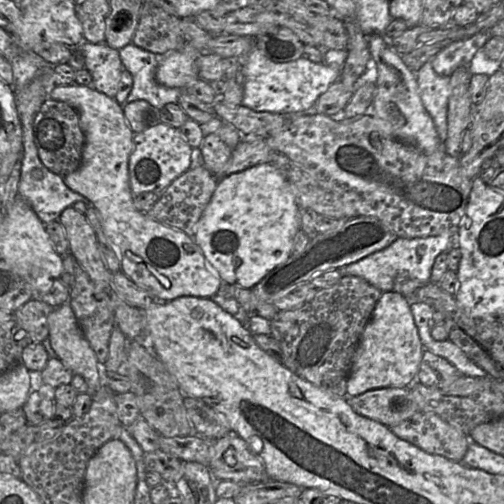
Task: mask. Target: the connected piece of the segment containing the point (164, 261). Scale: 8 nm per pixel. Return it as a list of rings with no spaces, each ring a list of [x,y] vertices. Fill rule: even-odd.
[[[75,82],[70,85],[55,86],[49,97],[68,103],[80,114],[85,135],[82,162],[76,171],[63,177],[64,182],[70,189],[93,203],[106,237],[120,250],[121,271],[139,287],[153,294],[158,301],[172,301],[181,296],[210,298],[217,294],[223,281],[193,236],[150,218],[134,204],[134,194],[129,182],[129,157],[133,150],[135,133],[126,121],[123,105],[115,98],[96,90],[92,85],[80,85]]]

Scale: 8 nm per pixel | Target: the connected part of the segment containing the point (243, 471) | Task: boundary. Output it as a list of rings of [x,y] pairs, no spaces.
[[[236,432],[209,441],[209,445],[209,469],[216,481],[250,484],[269,480],[262,459]]]

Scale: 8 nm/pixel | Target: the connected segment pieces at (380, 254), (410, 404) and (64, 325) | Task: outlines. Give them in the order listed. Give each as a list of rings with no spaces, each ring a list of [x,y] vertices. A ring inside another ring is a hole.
[[[443,233],[428,237],[397,238],[386,248],[339,269],[342,269],[343,275],[353,275],[365,279],[382,292],[393,290],[396,276],[400,271],[407,271],[411,278],[428,283],[430,282],[431,271],[436,257],[455,246],[455,235]]]
[[[410,387],[372,389],[346,398],[356,413],[389,428],[421,412]]]
[[[69,302],[55,307],[48,316],[49,340],[58,358],[83,377],[91,396],[101,386],[98,360]]]

